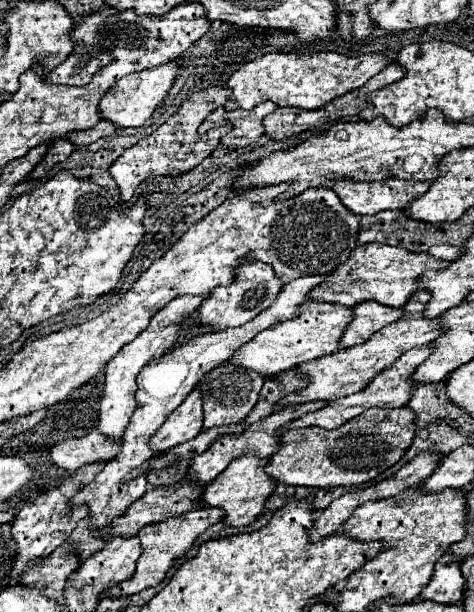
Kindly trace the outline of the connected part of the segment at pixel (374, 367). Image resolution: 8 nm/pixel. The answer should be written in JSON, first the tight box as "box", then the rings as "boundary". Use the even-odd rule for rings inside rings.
{"box":[279,290,443,408],"boundary":[[[417,290],[409,304],[403,308],[405,312],[405,320],[399,320],[397,324],[391,324],[389,328],[383,328],[381,332],[373,334],[365,344],[357,346],[357,348],[347,348],[341,352],[335,352],[333,356],[325,356],[321,360],[313,360],[313,364],[305,364],[305,366],[297,366],[299,372],[309,372],[309,388],[289,394],[285,400],[281,400],[279,408],[283,406],[293,406],[293,404],[303,404],[303,402],[315,402],[315,400],[337,400],[355,392],[361,392],[377,374],[381,374],[385,368],[393,366],[395,360],[417,346],[429,344],[433,340],[437,340],[443,334],[443,326],[439,324],[439,316],[437,318],[423,318],[423,310],[427,306],[427,302],[431,300],[431,292],[429,290]]]}

